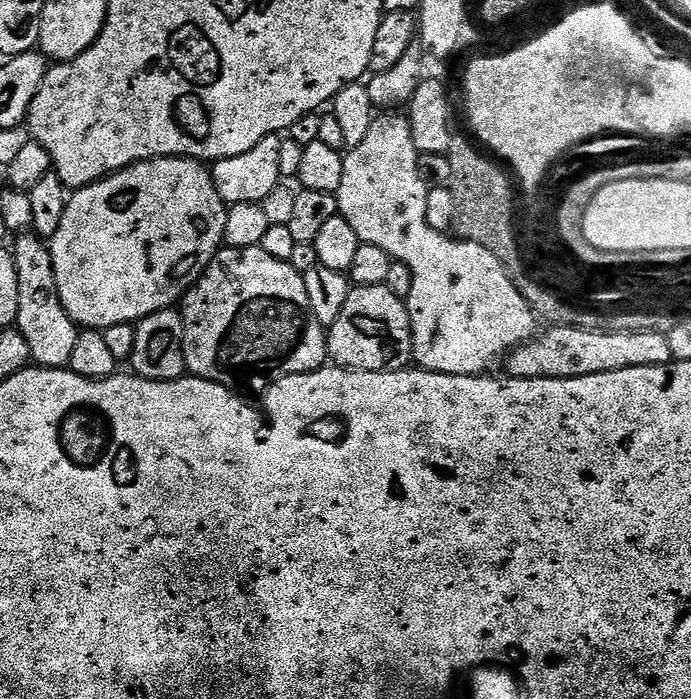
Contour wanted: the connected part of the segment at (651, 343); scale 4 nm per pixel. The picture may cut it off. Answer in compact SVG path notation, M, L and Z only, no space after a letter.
M552 326L549 332L541 331L539 335L521 344L507 357L509 377L518 380L537 380L538 378L558 378L568 380L571 376L585 376L586 374L602 374L614 370L626 370L638 366L662 366L673 363L672 351L668 334L658 330L622 330L621 332L603 331L595 328L577 326Z

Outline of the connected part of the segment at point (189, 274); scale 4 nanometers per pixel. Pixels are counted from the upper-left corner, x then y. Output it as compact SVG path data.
M156 156L152 160L140 160L137 164L131 164L129 168L123 168L121 172L111 173L103 180L96 180L92 184L87 184L85 188L75 189L69 195L66 214L62 214L62 223L58 225L58 234L50 237L54 276L66 314L70 314L72 321L81 329L103 330L119 324L136 324L158 310L179 305L224 244L228 210L229 205L224 203L224 199L214 186L209 165L199 160L191 160L189 156Z

